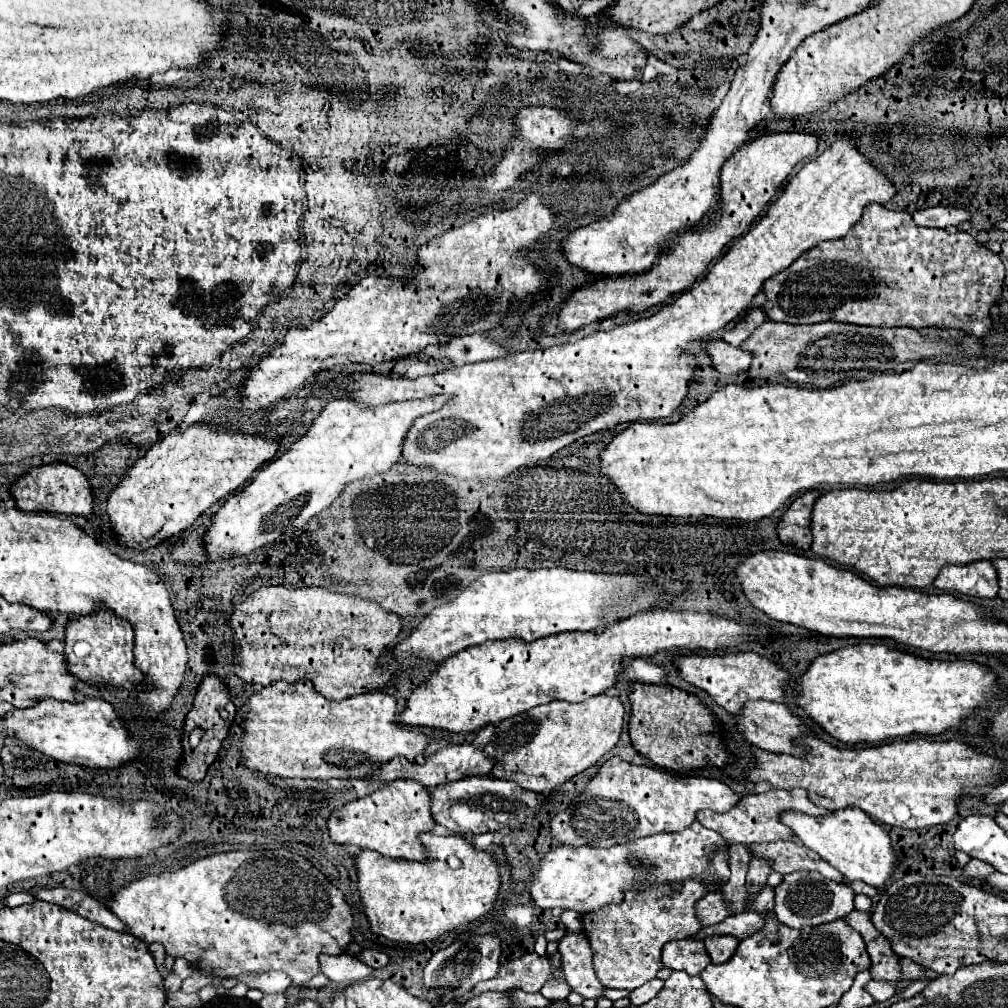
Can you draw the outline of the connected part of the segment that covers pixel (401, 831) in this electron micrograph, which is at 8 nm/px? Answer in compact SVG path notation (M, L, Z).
M395 780L381 790L343 806L329 816L329 834L337 844L353 844L359 848L377 850L383 856L405 860L427 860L427 848L419 836L435 828L431 816L429 790L421 788L415 780Z

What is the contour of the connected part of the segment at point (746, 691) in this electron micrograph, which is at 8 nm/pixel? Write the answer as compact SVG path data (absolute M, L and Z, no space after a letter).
M737 652L737 654L711 654L711 656L681 656L675 660L675 666L681 670L681 676L705 690L719 706L731 714L741 714L747 700L785 700L785 686L791 680L791 674L779 668L775 662L759 656L755 652Z

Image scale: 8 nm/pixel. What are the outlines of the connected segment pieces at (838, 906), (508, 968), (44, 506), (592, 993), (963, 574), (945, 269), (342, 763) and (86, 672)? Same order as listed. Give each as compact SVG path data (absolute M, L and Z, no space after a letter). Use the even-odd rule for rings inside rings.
M793 872L783 878L783 882L775 888L775 918L795 930L807 926L819 926L825 922L833 922L843 918L853 910L855 892L847 884L837 884L827 880L817 872Z
M529 952L521 956L519 960L511 960L505 966L501 966L499 974L493 980L477 984L471 992L467 992L465 998L461 1000L471 1000L473 996L487 992L487 990L513 990L521 988L525 992L539 992L539 988L545 984L547 978L551 978L551 964L549 958L539 956L535 952Z
M53 462L53 464L31 468L25 474L25 478L19 478L19 482L13 484L11 494L17 500L17 506L25 512L67 514L67 516L81 516L87 520L93 518L95 498L93 498L91 482L81 470L77 470L65 462Z
M583 932L567 934L559 942L559 954L561 972L573 990L579 992L583 998L603 998L603 992L607 988L601 984L601 980L597 980L597 974L593 970L587 936Z
M979 560L963 566L943 566L933 582L935 588L953 594L967 594L979 598L997 596L997 572L991 562Z
M869 204L863 210L859 224L855 224L847 236L843 236L841 240L831 240L831 242L819 244L817 248L811 248L809 252L805 252L785 272L779 272L777 276L769 278L763 286L763 294L773 304L773 308L769 310L769 320L775 320L775 322L817 324L817 322L835 320L835 322L849 322L849 324L861 324L861 326L889 326L889 328L893 328L893 326L911 326L911 328L939 326L939 328L963 330L965 334L971 334L971 336L985 336L987 330L991 328L991 308L997 304L997 298L1003 292L1003 280L1005 280L1005 266L1003 266L1001 258L997 254L993 254L987 246L979 244L971 234L967 234L967 232L949 234L947 230L941 230L941 228L921 228L913 222L909 212L895 212L895 210L887 210L881 204Z
M299 680L297 684L287 684L287 682L275 682L271 686L265 686L263 690L259 690L257 694L253 694L249 698L249 712L245 714L245 738L243 738L243 762L247 768L251 770L259 770L263 774L275 774L275 776L283 776L283 778L313 778L313 780L353 780L353 778L365 778L365 776L373 776L373 772L393 760L395 756L403 756L407 760L413 760L423 754L427 750L427 746L431 744L431 736L427 734L421 734L421 732L415 732L413 728L405 726L399 722L399 712L397 712L397 698L393 698L391 694L383 694L383 692L367 692L367 694L359 694L359 696L351 696L347 700L339 700L339 702L333 702L333 700L327 700L325 696L321 696L313 684L309 684L309 680Z
M99 606L93 614L89 616L77 616L67 624L67 634L65 634L65 658L69 664L69 670L83 682L91 684L103 684L103 686L125 686L129 682L131 686L137 686L145 680L145 674L135 666L133 662L133 628L127 624L125 618L115 616L111 610L105 606Z

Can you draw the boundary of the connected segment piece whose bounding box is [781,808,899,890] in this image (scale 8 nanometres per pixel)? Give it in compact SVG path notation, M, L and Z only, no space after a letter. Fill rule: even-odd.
M843 808L835 810L831 816L821 818L813 818L801 812L783 812L781 822L789 826L807 848L811 848L823 860L835 866L849 882L863 880L865 884L883 890L885 882L899 866L899 856L895 854L889 834L879 824L875 824L863 810Z

